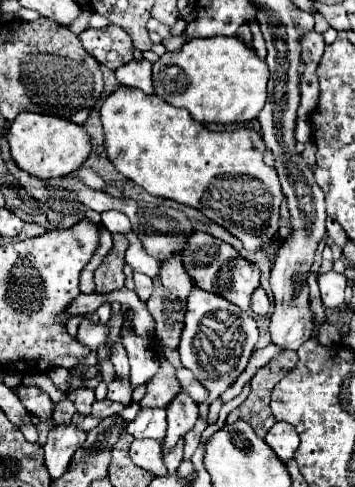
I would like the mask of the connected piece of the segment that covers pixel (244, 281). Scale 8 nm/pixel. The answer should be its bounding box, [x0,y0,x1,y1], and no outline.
[181,230,259,310]

